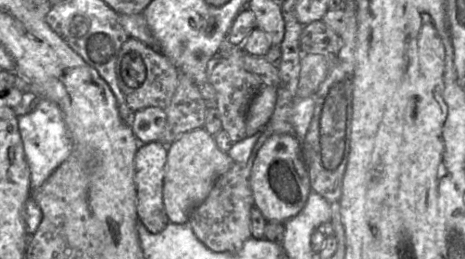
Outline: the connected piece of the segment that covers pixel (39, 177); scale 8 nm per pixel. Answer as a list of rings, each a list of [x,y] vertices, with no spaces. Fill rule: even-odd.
[[[41,98],[35,108],[18,118],[18,128],[23,142],[24,153],[30,169],[31,196],[48,177],[72,154],[74,142],[68,132],[59,107]]]

